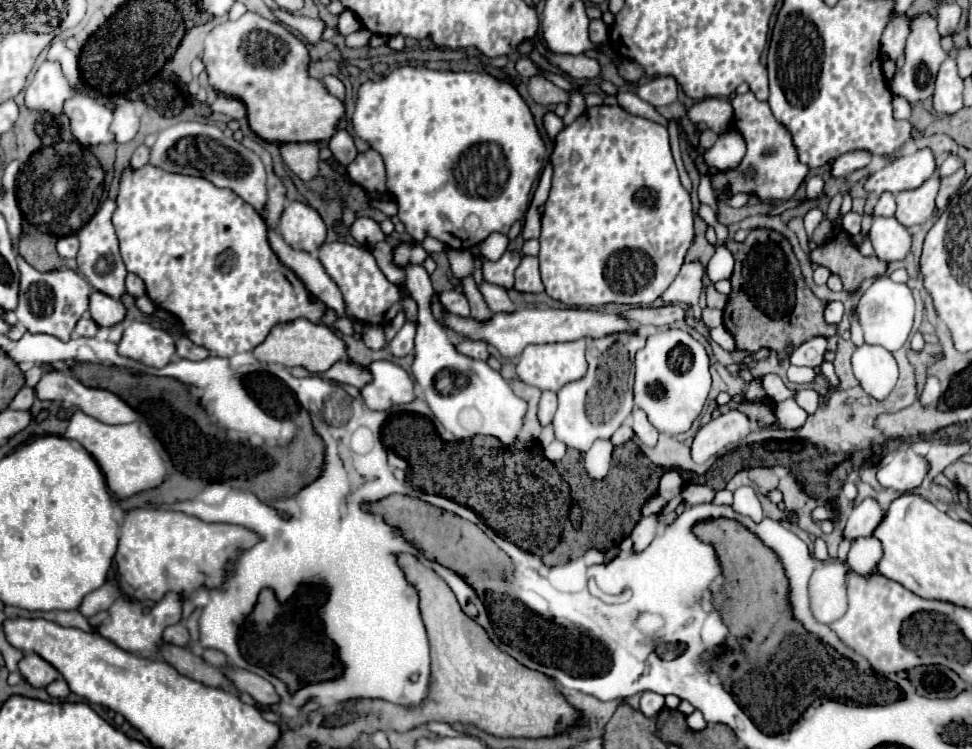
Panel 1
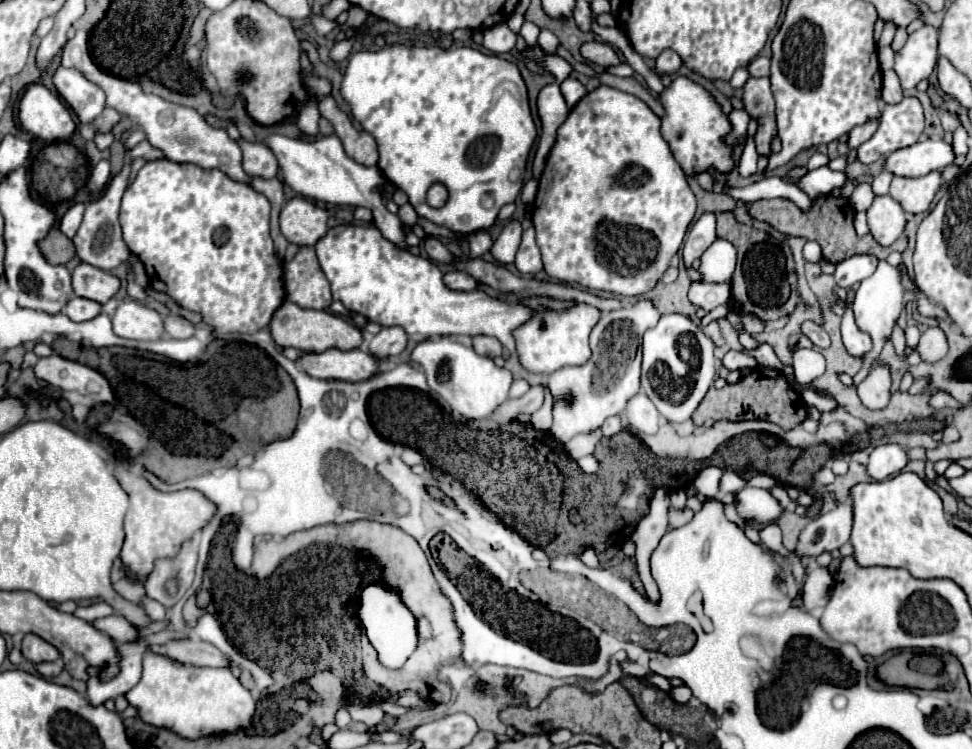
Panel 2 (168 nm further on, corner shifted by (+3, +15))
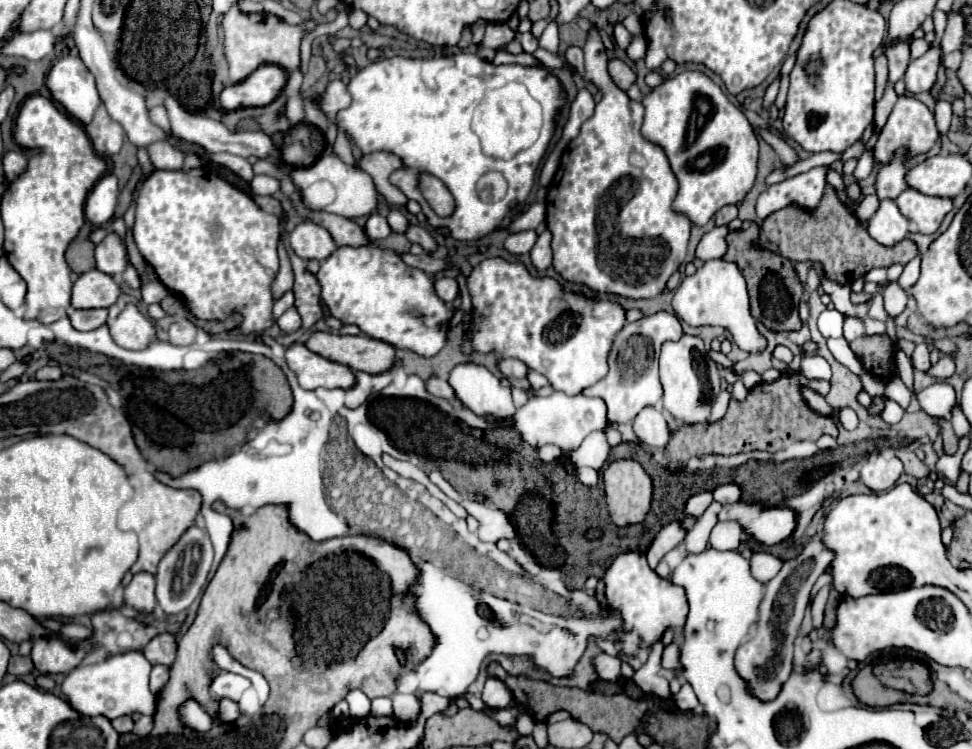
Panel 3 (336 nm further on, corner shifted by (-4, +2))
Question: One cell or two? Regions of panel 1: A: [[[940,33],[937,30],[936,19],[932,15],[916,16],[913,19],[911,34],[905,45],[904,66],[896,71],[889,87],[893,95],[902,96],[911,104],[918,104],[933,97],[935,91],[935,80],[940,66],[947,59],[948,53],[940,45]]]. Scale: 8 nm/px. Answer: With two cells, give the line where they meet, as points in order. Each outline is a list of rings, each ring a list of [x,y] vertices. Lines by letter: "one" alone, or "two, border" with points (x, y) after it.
A: one

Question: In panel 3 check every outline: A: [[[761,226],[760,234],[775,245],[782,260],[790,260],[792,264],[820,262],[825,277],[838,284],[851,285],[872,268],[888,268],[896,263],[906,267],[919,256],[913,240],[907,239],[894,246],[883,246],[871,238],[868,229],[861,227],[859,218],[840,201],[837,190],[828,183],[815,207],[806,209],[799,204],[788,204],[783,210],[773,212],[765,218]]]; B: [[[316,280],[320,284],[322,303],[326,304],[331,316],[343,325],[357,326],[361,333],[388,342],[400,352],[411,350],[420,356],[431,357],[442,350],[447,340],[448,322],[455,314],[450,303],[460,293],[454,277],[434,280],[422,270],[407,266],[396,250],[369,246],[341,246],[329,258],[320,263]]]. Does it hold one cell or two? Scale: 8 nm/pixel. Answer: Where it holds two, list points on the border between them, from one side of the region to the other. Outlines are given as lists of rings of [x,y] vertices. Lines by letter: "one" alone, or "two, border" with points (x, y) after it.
A: one
B: two, border (433, 279), (432, 290), (441, 300), (449, 305)

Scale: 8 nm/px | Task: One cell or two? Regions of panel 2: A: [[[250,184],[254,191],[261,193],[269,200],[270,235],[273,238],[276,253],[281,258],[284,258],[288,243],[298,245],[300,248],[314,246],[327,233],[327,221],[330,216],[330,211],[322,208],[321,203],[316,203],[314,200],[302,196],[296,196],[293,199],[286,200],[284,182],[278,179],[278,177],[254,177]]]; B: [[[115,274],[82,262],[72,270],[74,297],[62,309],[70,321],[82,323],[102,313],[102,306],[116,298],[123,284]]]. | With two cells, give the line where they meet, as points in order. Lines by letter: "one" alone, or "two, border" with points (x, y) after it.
A: two, border (286, 200), (280, 209), (278, 223), (280, 232), (288, 242)
B: two, border (74, 296), (90, 298), (102, 305)

